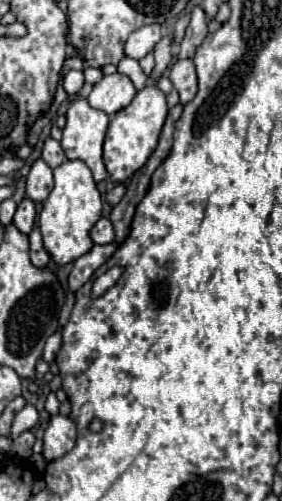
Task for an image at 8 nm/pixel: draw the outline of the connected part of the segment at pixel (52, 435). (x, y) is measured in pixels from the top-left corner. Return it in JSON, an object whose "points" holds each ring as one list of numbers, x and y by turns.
{"points":[[55,415,49,421,49,427,45,431,45,461,53,461,63,457,67,451,71,451,71,447,77,441,77,425,73,419,63,417,63,415]]}

